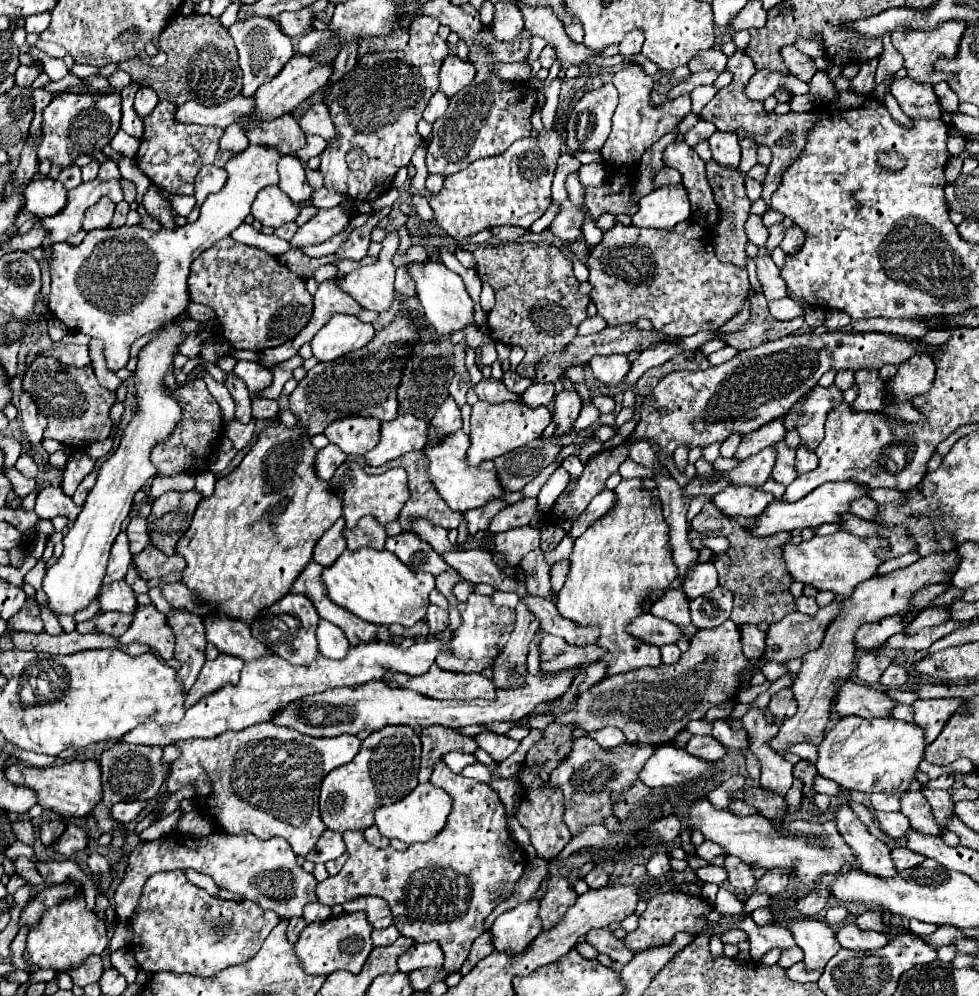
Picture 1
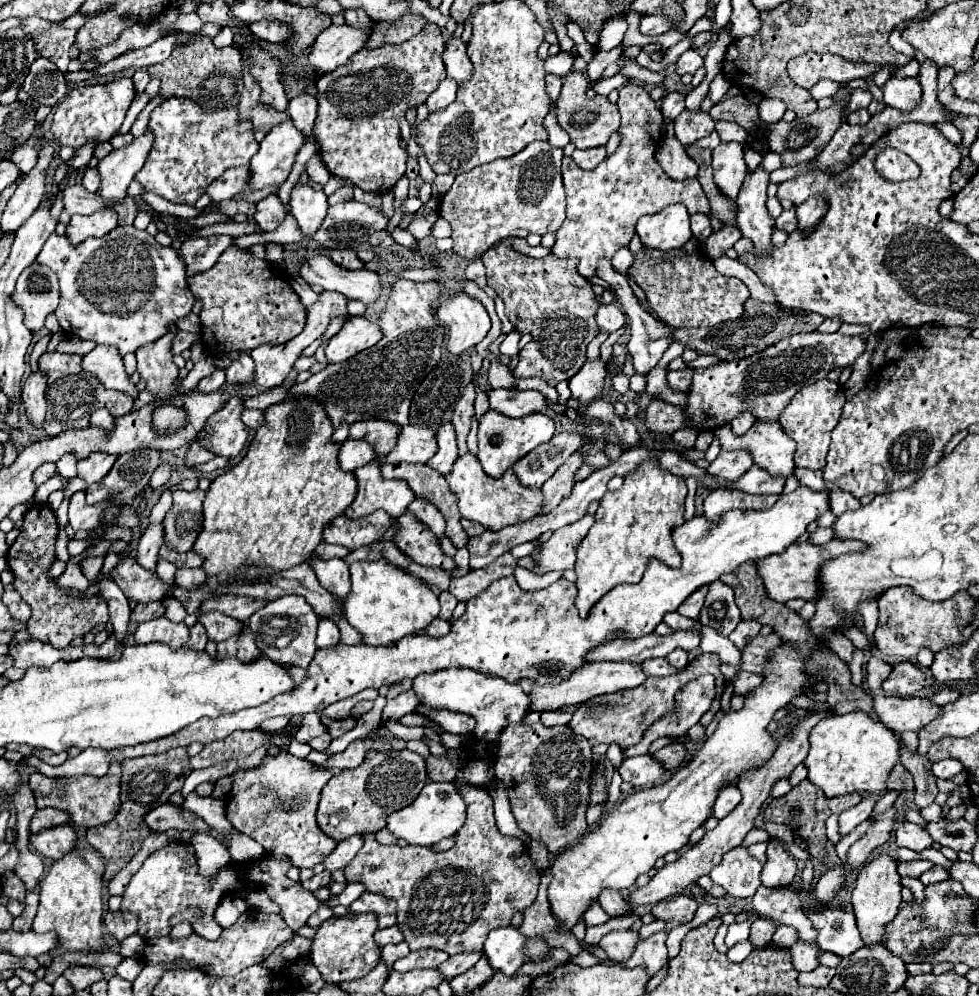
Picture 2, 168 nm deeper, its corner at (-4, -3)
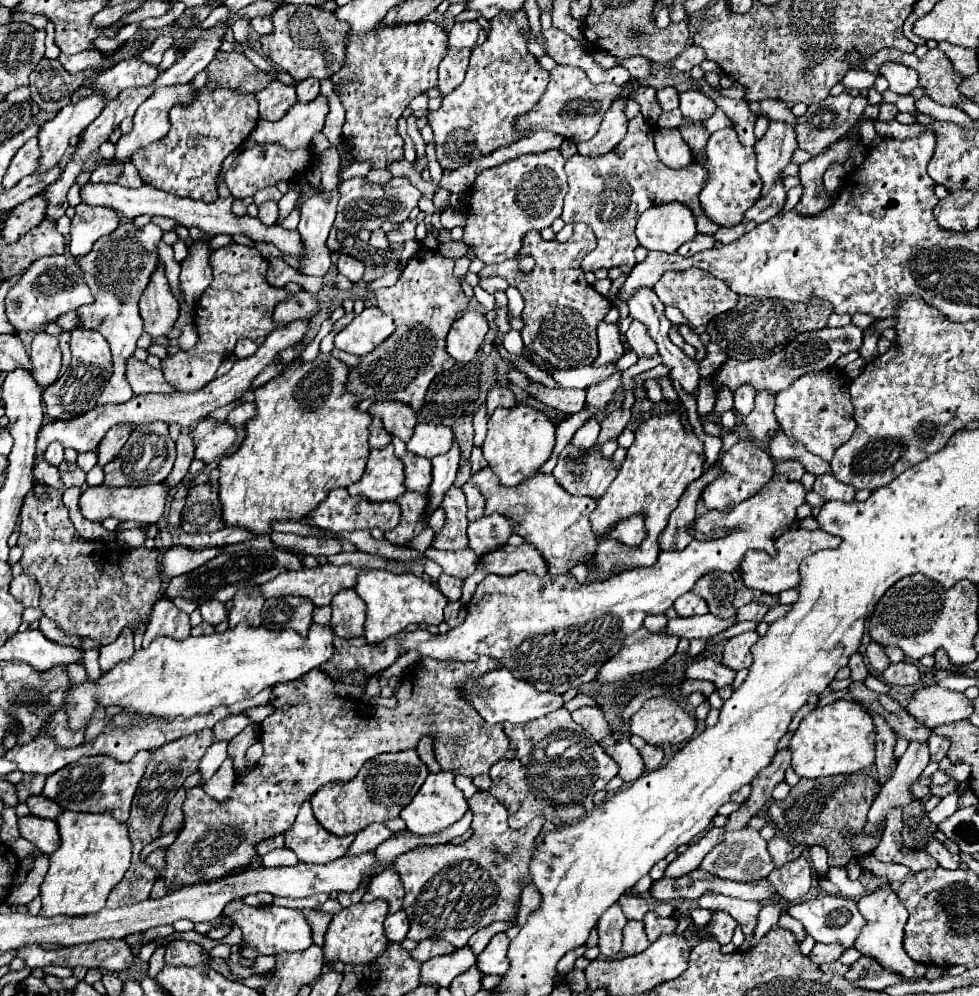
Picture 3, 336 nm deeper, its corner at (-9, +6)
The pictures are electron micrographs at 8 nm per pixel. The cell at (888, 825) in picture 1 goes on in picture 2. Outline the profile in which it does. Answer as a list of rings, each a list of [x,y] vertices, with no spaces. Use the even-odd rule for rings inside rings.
[[[902,821],[896,829],[896,843],[898,843],[898,847],[908,847],[912,851],[922,851],[922,849],[932,845],[932,839],[920,825]]]

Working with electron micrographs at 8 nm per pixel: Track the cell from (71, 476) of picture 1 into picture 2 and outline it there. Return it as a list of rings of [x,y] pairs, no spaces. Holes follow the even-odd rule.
[[[108,453],[88,455],[86,459],[80,459],[76,465],[78,477],[84,479],[88,485],[94,485],[102,481],[102,477],[112,469],[114,461],[116,461],[116,455],[108,455]]]

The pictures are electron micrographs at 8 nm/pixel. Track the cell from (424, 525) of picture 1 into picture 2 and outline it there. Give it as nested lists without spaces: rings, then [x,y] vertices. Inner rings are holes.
[[[414,499],[414,501],[410,503],[408,511],[410,511],[420,523],[424,523],[436,537],[444,537],[446,521],[444,521],[442,513],[440,513],[436,507],[432,507],[430,503],[426,503],[426,501],[422,501],[422,499]]]

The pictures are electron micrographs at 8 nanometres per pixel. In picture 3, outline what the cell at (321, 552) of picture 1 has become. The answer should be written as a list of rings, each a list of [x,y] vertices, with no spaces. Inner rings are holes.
[[[341,590],[331,600],[331,626],[339,638],[361,638],[365,622],[365,602],[355,590]]]

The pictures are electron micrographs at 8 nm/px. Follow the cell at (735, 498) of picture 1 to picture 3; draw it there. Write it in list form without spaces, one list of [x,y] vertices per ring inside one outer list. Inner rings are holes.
[[[741,438],[733,448],[719,454],[715,466],[719,466],[723,474],[719,474],[717,480],[709,482],[709,486],[703,488],[701,500],[707,510],[725,510],[757,494],[771,480],[775,462],[771,460],[771,456],[765,452],[763,446],[759,446],[757,442],[751,442],[749,438]]]

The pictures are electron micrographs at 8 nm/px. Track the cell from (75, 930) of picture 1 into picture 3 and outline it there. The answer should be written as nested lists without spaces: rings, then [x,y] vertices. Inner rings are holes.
[[[65,810],[59,814],[59,818],[55,818],[55,822],[59,828],[61,844],[49,856],[51,868],[41,884],[41,914],[95,914],[105,906],[109,892],[123,878],[131,864],[131,840],[127,836],[127,826],[123,822],[117,822],[111,812],[85,814]]]

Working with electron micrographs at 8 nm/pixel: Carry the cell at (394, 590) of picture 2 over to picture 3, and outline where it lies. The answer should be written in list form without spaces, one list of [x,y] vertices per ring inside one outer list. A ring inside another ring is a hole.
[[[367,570],[357,578],[357,594],[367,606],[365,618],[365,638],[371,644],[379,644],[391,636],[397,636],[409,624],[433,624],[443,622],[443,608],[447,598],[439,592],[437,586],[425,582],[413,574],[389,574],[383,570]]]

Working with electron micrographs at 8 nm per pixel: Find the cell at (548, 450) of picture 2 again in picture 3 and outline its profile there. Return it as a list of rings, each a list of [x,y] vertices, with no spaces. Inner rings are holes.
[[[591,418],[585,426],[581,426],[581,428],[575,432],[571,444],[577,446],[577,448],[591,448],[591,446],[595,444],[595,438],[599,436],[599,430],[601,430],[599,420]]]

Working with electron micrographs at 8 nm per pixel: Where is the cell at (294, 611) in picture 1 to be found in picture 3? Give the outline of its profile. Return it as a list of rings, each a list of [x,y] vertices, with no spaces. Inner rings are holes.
[[[283,596],[267,598],[263,604],[261,626],[269,630],[293,628],[301,636],[307,636],[307,630],[313,622],[313,602],[303,596]]]

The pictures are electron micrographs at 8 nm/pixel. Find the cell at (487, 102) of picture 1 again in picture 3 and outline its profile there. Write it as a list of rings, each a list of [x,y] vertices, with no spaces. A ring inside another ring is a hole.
[[[501,12],[491,20],[491,34],[489,38],[481,44],[475,46],[471,50],[471,60],[467,66],[467,74],[461,86],[457,86],[451,94],[447,94],[443,98],[443,104],[439,110],[431,112],[427,116],[429,126],[435,132],[435,144],[437,144],[437,160],[441,164],[443,170],[455,170],[479,156],[491,154],[493,150],[507,146],[515,140],[519,140],[523,134],[529,132],[517,132],[515,130],[515,120],[517,116],[529,112],[537,100],[541,98],[541,94],[547,88],[549,82],[549,72],[541,68],[541,64],[535,60],[533,54],[529,54],[527,50],[527,42],[525,42],[525,32],[527,32],[527,14],[525,12]]]

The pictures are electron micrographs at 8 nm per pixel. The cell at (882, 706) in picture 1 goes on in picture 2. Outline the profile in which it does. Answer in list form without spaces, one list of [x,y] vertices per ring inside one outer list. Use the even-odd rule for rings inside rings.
[[[876,695],[872,701],[878,721],[890,727],[896,733],[904,731],[920,731],[926,723],[940,715],[940,707],[930,703],[928,699],[920,697],[890,697],[890,695]]]

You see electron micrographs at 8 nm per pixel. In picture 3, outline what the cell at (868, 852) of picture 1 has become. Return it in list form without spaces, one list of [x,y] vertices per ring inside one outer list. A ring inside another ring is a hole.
[[[887,886],[875,890],[873,894],[863,896],[859,902],[859,912],[861,916],[867,920],[867,924],[863,926],[863,930],[859,932],[855,946],[863,956],[871,956],[875,962],[879,962],[887,972],[895,972],[901,976],[901,980],[915,980],[915,978],[923,978],[927,972],[927,966],[913,962],[905,950],[903,950],[903,926],[907,922],[907,910],[905,906],[899,902],[897,894]]]

